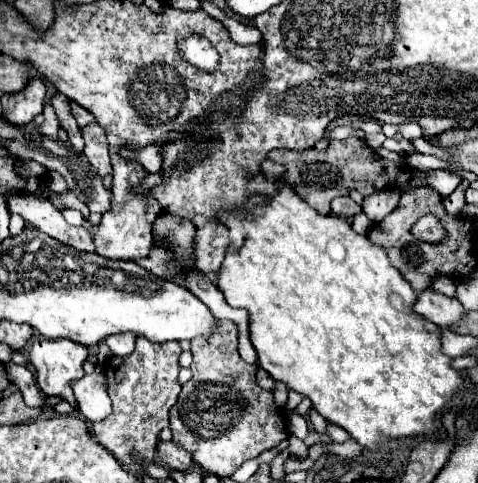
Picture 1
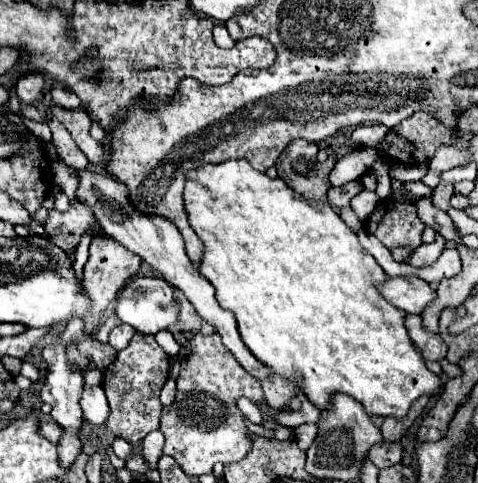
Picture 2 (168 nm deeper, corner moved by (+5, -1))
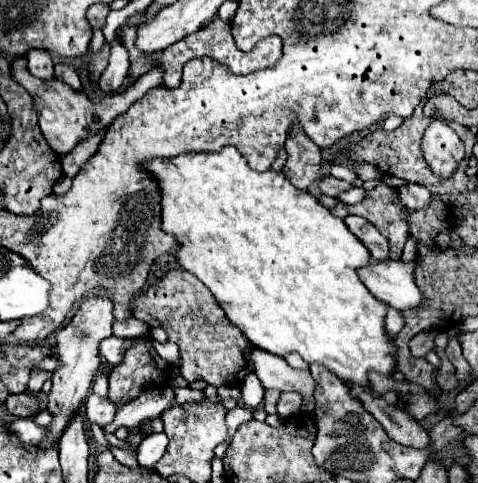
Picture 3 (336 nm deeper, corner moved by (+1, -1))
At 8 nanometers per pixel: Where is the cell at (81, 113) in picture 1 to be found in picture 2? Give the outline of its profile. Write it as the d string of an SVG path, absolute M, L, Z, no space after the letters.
M51 86L51 98L53 98L53 104L61 108L67 108L67 110L81 108L81 100L77 98L77 94L73 94L71 90L65 90L63 86Z

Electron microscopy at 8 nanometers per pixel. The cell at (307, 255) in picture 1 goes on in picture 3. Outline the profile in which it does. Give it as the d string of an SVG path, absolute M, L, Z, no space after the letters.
M225 146L223 152L217 154L181 154L177 158L157 158L155 162L145 164L145 168L161 182L161 200L163 200L163 230L169 234L175 234L177 240L181 242L181 248L177 252L177 260L179 264L189 270L191 274L195 274L215 296L217 304L225 310L225 316L239 326L239 330L247 336L247 340L251 344L255 344L257 348L275 354L275 356L287 356L291 352L297 352L307 364L323 364L325 368L329 368L339 380L343 382L351 382L355 388L361 390L369 390L369 372L381 372L381 374L393 374L395 366L397 366L397 344L395 340L387 334L385 330L385 316L389 310L389 304L379 302L367 288L365 284L359 280L357 270L361 266L367 266L373 258L367 250L367 246L363 246L361 240L355 238L355 234L349 232L347 224L337 218L329 208L325 208L323 204L319 204L319 200L315 196L311 196L309 192L301 192L297 190L281 172L275 170L267 170L267 172L255 172L247 166L247 160L241 156L241 152L233 146Z

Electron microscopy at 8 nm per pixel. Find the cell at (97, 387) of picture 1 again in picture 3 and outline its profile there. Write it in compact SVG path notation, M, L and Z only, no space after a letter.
M91 392L85 400L85 416L93 424L107 426L113 422L115 406L113 406L113 402L107 402L107 398L101 398L95 392Z

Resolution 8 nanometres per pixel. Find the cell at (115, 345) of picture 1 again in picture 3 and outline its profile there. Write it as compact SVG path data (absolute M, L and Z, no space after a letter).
M127 318L123 322L115 322L113 324L113 336L117 338L125 338L125 340L133 340L133 338L139 338L143 336L145 332L149 330L149 326L137 318Z

